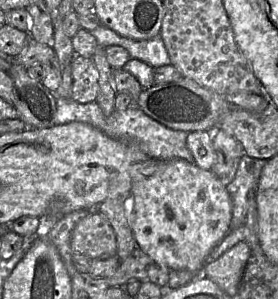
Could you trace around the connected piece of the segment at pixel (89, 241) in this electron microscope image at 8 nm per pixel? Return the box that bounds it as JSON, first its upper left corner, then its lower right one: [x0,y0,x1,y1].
[70,212,117,259]

